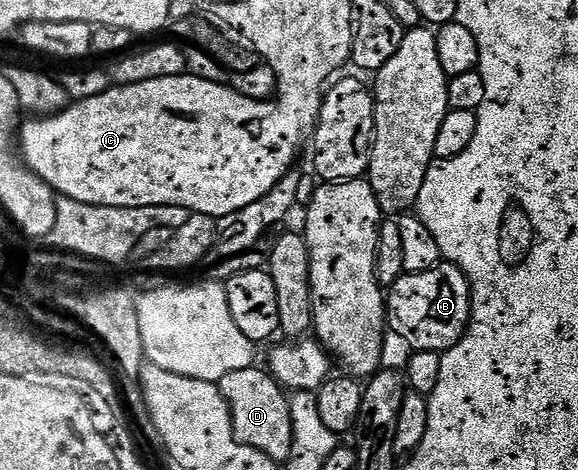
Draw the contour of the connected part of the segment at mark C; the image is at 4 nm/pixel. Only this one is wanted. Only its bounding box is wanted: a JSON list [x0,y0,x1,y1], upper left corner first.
[17,77,328,219]

